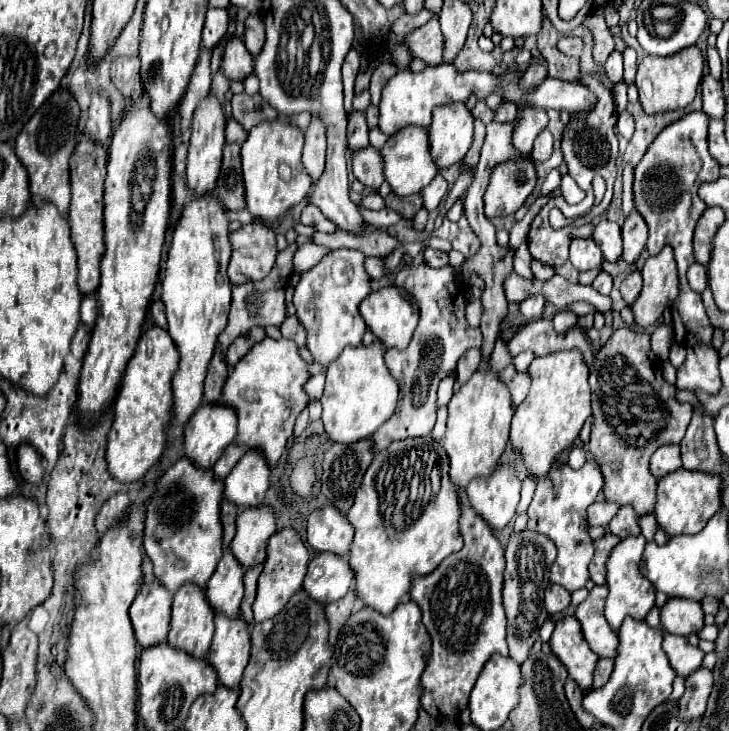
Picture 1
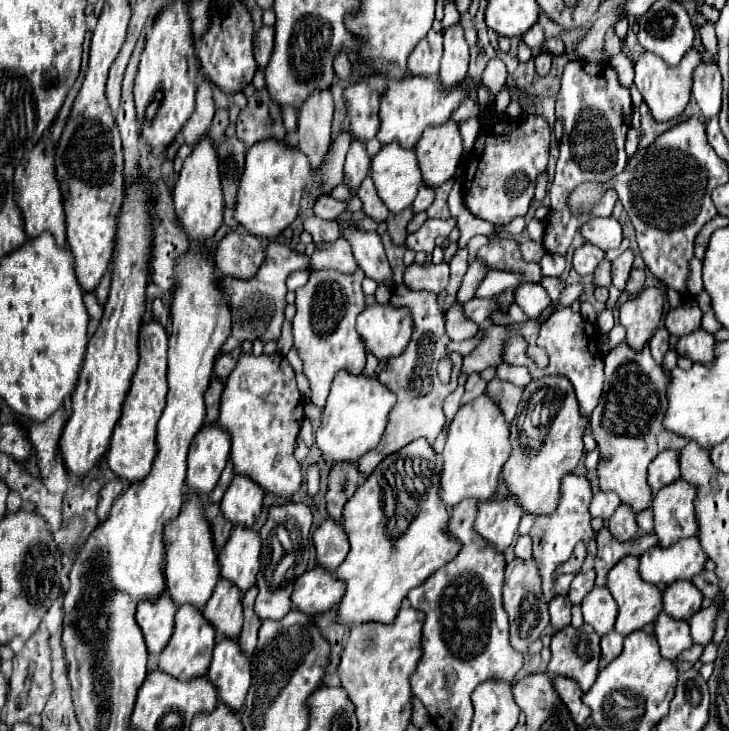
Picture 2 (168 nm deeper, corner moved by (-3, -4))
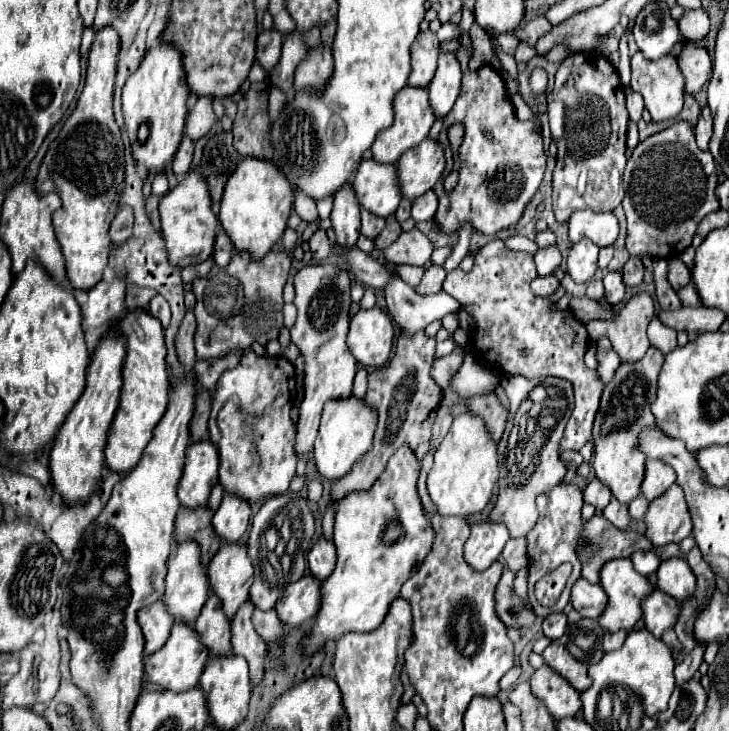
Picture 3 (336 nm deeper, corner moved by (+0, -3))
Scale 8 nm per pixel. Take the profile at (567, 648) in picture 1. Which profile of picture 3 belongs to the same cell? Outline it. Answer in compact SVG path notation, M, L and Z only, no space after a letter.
M581 619L579 623L569 623L567 631L561 639L551 641L551 645L543 651L545 663L557 671L561 677L565 677L577 691L585 691L591 685L591 679L587 675L587 669L593 663L599 663L603 657L603 629L593 619Z

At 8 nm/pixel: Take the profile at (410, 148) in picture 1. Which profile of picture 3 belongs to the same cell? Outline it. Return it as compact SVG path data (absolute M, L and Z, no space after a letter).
M373 159L363 161L351 181L351 187L357 203L379 217L389 217L395 213L401 201L395 165L377 163Z

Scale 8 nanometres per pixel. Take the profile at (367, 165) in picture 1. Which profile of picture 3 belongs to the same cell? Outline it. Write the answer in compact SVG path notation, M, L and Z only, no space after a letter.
M361 209L361 233L369 239L375 239L385 227L385 219Z

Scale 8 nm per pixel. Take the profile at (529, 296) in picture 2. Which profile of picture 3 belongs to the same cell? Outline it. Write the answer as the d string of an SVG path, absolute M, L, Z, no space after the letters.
M547 275L547 277L537 277L533 283L531 283L531 289L537 297L547 297L551 295L555 289L559 287L559 281L555 275Z

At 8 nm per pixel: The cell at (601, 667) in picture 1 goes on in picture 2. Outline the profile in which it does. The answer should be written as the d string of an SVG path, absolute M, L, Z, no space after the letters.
M610 632L602 638L602 658L600 658L600 668L606 668L616 656L622 652L622 642L624 638L618 632Z

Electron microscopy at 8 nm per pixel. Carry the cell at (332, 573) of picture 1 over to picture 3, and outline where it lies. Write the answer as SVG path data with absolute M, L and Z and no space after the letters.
M307 575L285 587L275 609L281 623L289 627L299 627L317 615L319 605L321 605L321 583L315 577Z

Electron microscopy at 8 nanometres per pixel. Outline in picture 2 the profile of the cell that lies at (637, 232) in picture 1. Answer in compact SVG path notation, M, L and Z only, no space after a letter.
M632 250L622 252L622 254L612 262L612 284L614 284L618 290L624 290L626 280L628 280L628 274L630 274L630 270L632 270L632 262L634 262L634 252L632 252Z

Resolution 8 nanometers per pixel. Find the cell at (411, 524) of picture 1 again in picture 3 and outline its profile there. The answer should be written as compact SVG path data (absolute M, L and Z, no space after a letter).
M399 447L369 491L351 493L337 503L335 535L337 567L321 583L321 607L311 631L301 641L305 655L351 631L373 631L385 619L401 585L421 567L431 551L435 531L417 495L419 461L409 447Z

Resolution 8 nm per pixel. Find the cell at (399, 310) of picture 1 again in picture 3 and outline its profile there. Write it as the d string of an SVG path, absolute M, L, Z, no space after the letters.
M373 307L367 311L359 311L351 319L347 345L361 367L373 369L383 367L389 361L393 337L395 329L391 317L379 307Z

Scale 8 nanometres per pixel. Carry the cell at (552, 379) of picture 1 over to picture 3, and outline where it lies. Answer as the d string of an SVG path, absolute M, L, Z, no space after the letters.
M569 411L559 419L557 427L553 427L553 431L549 433L545 447L541 447L541 451L539 451L537 467L533 467L533 469L511 469L511 459L507 457L507 441L503 441L499 445L499 469L501 469L501 473L499 473L499 493L497 493L495 507L489 513L489 521L505 523L507 529L509 529L509 535L513 539L525 537L527 531L537 523L539 513L537 513L537 507L535 507L535 497L545 493L545 491L551 491L565 477L565 463L559 457L559 441L563 437L567 417L569 417Z

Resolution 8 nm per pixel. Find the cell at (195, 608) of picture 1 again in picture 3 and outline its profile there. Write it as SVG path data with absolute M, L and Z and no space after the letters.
M175 623L169 641L157 653L145 657L145 661L143 661L145 663L145 679L149 683L161 685L163 689L171 689L175 693L189 691L199 685L199 677L201 677L201 671L205 669L207 657L209 657L209 653L205 649L205 645L197 639L197 633L185 623Z

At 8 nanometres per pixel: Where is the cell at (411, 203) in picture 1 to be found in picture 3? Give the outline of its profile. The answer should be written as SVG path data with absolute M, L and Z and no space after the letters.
M393 215L387 217L387 225L385 225L385 229L383 229L381 235L375 239L375 249L377 249L377 251L387 249L399 235L401 235L401 225L397 223L397 219L395 219Z

